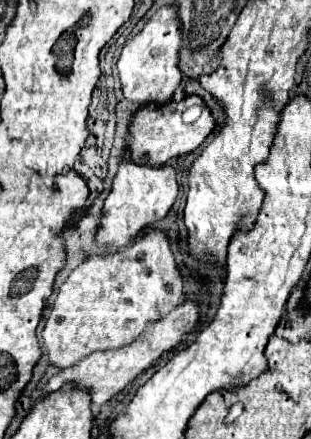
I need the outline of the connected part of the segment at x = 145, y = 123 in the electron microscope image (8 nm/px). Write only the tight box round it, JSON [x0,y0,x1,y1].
[126,95,214,167]

